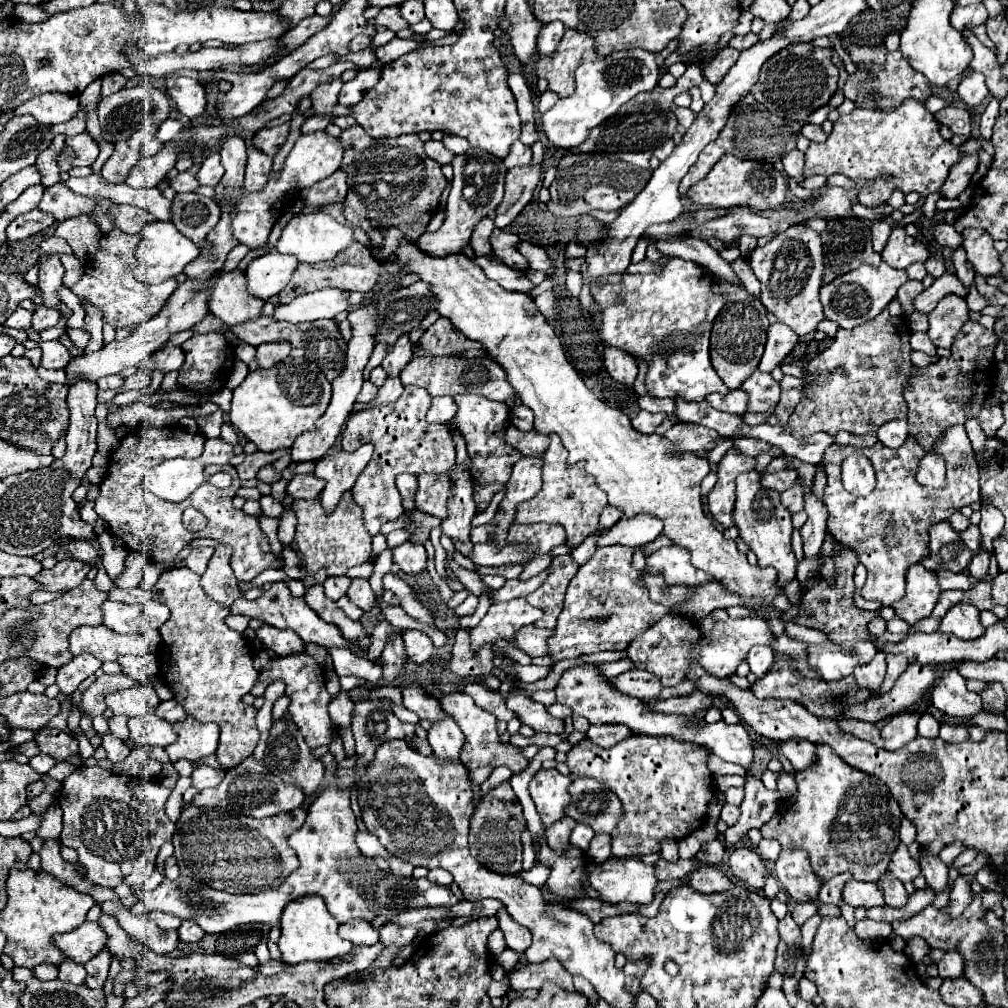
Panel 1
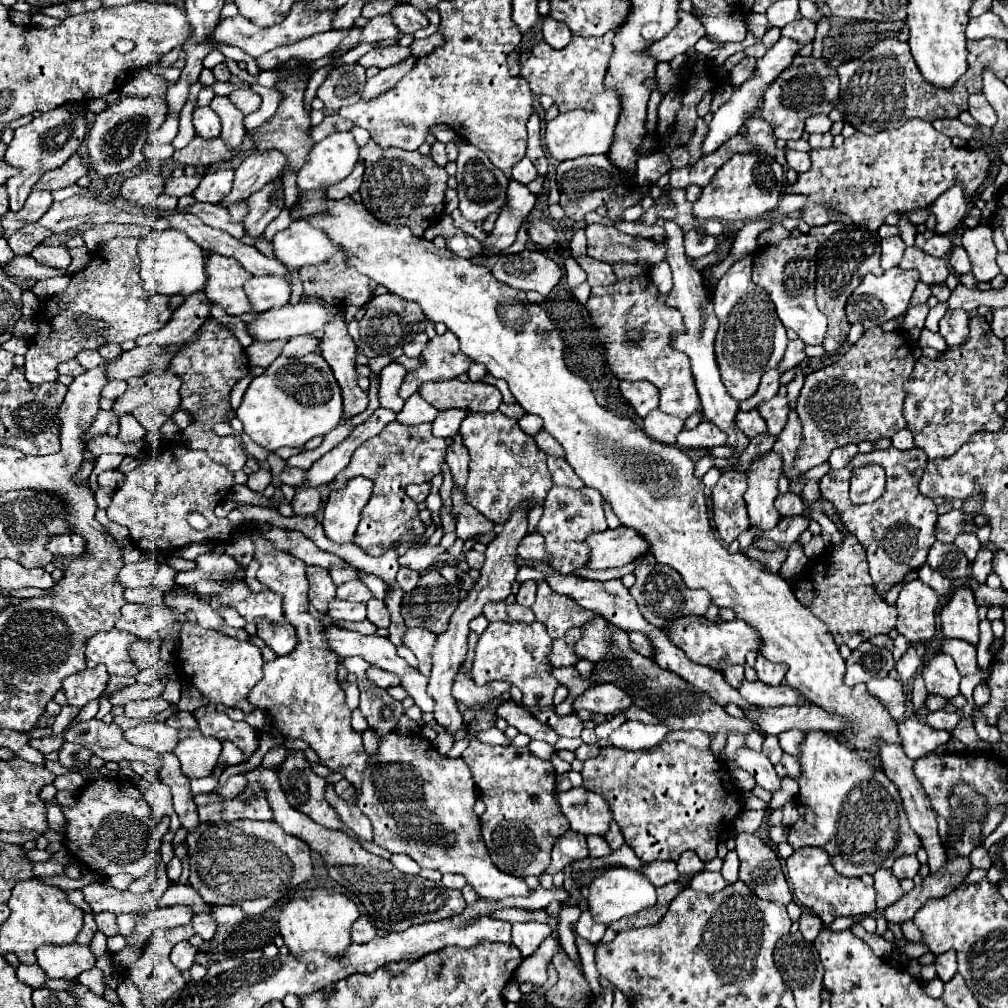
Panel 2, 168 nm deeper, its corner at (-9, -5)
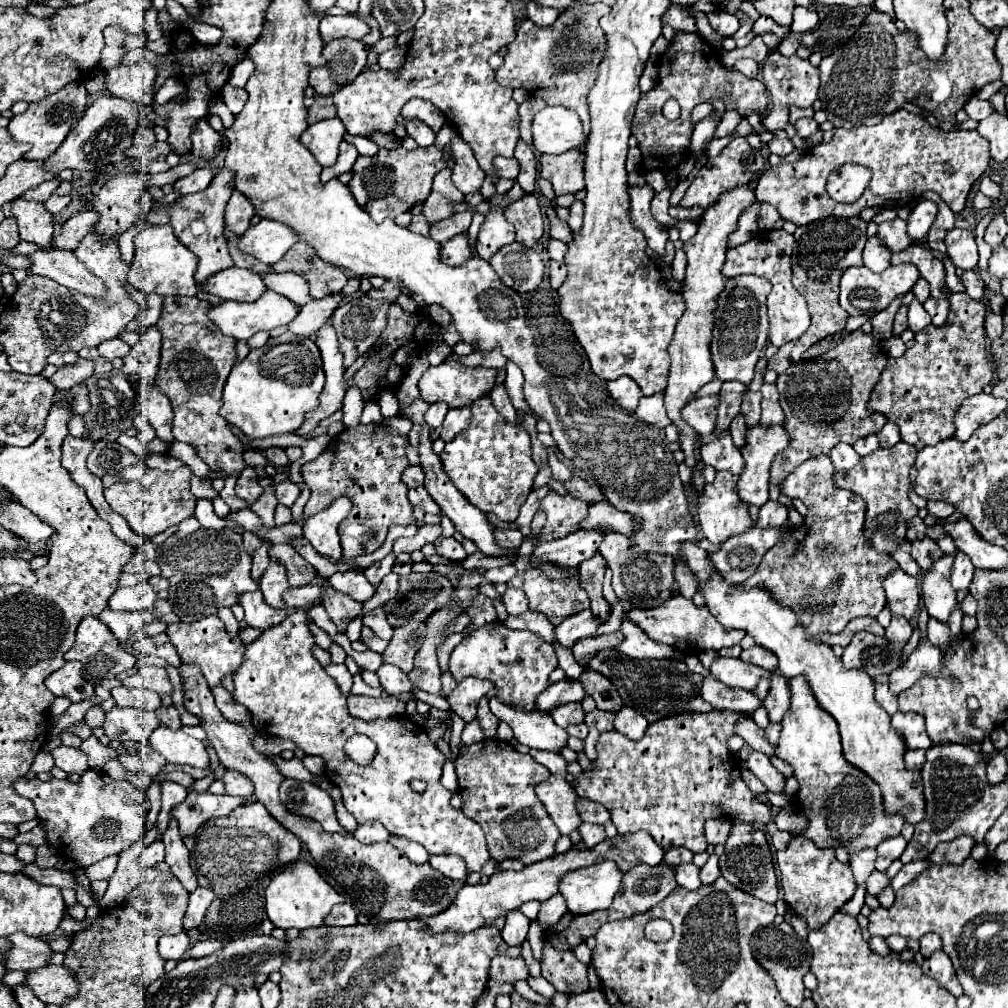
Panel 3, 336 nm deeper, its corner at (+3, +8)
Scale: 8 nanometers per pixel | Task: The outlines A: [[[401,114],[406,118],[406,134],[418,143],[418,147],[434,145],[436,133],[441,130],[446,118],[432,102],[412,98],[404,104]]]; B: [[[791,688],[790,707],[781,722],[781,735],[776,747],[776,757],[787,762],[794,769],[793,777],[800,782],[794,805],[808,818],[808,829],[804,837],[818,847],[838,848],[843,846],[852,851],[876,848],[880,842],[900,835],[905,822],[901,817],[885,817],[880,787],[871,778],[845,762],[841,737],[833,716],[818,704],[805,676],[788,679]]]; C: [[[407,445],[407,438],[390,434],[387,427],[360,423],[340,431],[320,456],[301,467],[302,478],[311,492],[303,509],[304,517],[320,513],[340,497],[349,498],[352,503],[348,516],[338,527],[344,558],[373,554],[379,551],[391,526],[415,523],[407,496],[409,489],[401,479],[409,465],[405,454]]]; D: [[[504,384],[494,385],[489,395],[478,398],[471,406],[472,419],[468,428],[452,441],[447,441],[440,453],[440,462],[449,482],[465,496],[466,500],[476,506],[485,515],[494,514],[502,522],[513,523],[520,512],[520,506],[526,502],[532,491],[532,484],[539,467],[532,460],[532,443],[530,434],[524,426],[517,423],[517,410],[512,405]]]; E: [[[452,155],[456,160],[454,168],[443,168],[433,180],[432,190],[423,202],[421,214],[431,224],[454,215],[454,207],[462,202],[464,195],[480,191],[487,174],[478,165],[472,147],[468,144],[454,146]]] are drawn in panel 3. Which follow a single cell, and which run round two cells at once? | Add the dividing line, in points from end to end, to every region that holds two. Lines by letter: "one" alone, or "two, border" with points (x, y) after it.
A: two, border (406, 119), (408, 117), (418, 117), (435, 133)
B: one
C: one
D: two, border (489, 395), (491, 405), (509, 422), (516, 423)
E: two, border (451, 169), (451, 181), (463, 195)

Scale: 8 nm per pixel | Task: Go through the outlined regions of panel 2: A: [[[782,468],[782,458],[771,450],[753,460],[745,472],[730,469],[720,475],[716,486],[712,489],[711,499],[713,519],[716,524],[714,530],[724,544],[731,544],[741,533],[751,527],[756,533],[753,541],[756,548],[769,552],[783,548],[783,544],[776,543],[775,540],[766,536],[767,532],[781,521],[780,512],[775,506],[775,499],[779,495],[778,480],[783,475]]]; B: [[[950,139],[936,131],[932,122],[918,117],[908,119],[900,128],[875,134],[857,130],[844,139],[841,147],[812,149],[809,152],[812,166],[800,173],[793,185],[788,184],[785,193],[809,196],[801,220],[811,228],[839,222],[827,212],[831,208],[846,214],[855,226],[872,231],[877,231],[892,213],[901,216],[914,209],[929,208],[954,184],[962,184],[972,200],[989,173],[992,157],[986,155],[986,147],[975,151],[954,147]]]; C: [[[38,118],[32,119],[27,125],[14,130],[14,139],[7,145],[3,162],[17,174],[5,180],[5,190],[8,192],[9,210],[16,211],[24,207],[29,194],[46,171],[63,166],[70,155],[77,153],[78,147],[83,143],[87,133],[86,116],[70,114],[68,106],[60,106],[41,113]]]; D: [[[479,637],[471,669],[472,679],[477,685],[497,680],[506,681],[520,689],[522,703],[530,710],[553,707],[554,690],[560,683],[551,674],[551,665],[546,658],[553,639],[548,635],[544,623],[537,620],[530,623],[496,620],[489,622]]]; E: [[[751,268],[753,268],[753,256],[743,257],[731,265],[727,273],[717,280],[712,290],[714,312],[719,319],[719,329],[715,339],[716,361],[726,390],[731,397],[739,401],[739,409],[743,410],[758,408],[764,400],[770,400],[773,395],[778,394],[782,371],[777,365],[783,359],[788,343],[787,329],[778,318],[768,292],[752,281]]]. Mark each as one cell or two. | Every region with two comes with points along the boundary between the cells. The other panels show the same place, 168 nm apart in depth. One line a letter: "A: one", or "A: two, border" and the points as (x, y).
A: two, border (745, 472), (746, 487), (742, 496), (749, 526)
B: one
C: one
D: one
E: two, border (777, 366), (769, 368), (760, 378), (755, 392), (739, 402)

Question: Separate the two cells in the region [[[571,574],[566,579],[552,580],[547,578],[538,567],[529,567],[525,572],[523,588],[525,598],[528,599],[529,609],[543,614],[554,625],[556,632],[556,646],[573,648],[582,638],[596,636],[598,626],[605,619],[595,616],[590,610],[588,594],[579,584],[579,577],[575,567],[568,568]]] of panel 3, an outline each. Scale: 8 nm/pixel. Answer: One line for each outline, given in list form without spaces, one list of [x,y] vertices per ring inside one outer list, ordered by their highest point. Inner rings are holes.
[[[529,567],[524,576],[521,590],[528,599],[529,609],[543,614],[554,627],[591,605],[588,594],[580,587],[578,574],[574,573],[576,568],[568,569],[571,574],[566,579],[547,578],[538,567]]]
[[[584,609],[579,614],[564,619],[559,626],[555,626],[556,646],[573,648],[582,638],[596,636],[598,626],[605,619],[595,616],[590,609]]]

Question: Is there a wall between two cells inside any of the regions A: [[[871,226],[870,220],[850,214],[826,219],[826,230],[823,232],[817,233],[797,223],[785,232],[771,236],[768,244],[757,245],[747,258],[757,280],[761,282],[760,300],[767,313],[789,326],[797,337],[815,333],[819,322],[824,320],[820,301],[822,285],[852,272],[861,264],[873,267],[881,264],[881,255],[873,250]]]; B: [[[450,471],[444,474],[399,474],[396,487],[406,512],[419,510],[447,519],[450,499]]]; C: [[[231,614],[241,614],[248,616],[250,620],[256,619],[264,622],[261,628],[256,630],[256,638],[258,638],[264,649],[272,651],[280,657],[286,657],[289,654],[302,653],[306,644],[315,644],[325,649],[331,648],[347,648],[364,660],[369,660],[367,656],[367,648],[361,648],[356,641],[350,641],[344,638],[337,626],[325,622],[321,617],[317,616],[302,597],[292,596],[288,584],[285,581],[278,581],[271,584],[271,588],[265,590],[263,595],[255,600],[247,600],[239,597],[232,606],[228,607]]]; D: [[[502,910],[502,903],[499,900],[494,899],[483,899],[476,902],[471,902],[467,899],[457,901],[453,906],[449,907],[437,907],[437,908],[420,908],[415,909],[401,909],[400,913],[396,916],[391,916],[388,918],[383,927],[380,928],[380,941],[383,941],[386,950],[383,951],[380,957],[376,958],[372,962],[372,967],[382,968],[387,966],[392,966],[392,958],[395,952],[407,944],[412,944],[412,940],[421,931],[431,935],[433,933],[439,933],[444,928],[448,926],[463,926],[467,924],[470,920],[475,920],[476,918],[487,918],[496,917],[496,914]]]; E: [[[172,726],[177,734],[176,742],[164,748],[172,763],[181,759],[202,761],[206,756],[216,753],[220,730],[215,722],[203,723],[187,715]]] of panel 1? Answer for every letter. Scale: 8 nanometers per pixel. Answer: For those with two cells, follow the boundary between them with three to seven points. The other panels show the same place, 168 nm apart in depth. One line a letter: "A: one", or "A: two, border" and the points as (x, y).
A: two, border (820, 233), (823, 263), (822, 284)
B: two, border (418, 476), (417, 490), (414, 495), (416, 508)
C: two, border (264, 624), (273, 625), (281, 629), (289, 628), (304, 644)
D: one
E: one

